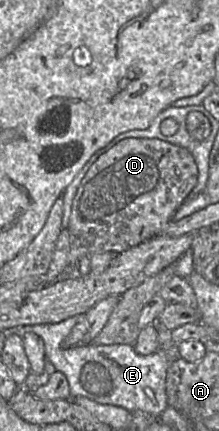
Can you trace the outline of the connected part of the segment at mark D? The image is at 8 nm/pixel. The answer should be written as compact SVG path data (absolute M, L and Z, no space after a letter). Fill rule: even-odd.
M125 138L103 153L88 169L72 202L67 229L70 233L68 269L76 268L82 256L120 253L163 231L197 184L198 168L191 152L158 138Z

